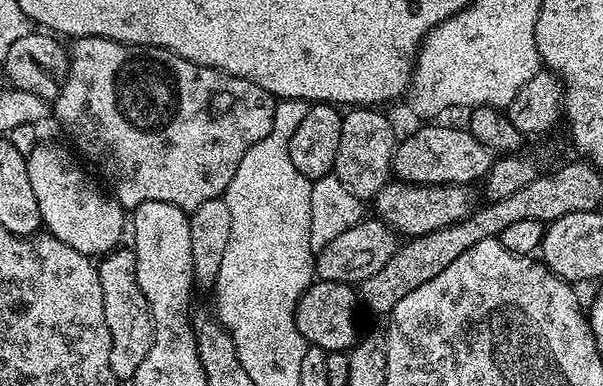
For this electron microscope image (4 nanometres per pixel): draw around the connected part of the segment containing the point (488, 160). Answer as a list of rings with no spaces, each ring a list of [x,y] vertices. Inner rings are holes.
[[[425,123],[410,137],[402,136],[393,151],[392,172],[415,185],[469,185],[480,182],[495,160],[494,154],[469,134],[468,128],[452,129],[441,123]]]

